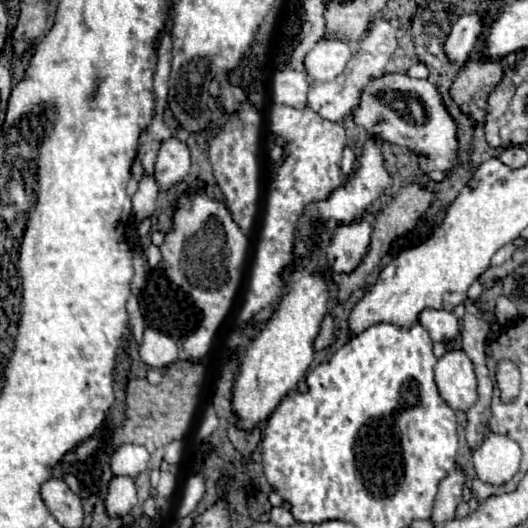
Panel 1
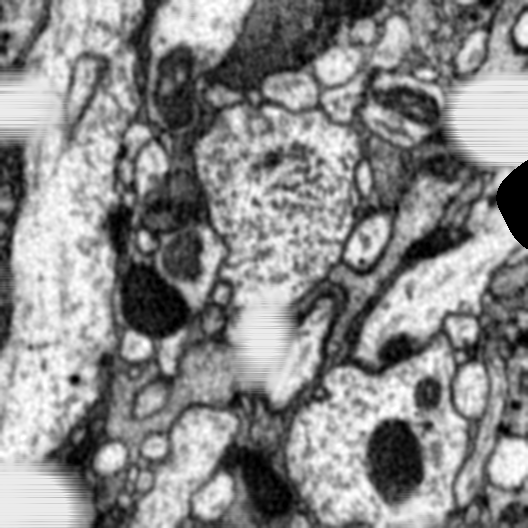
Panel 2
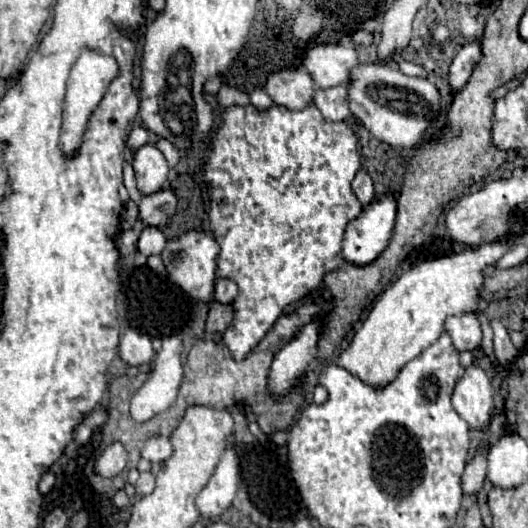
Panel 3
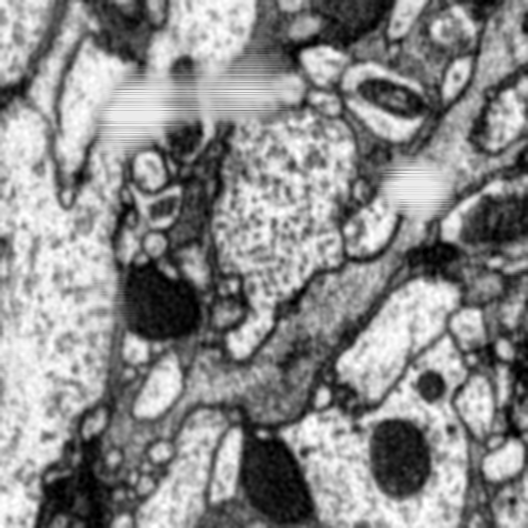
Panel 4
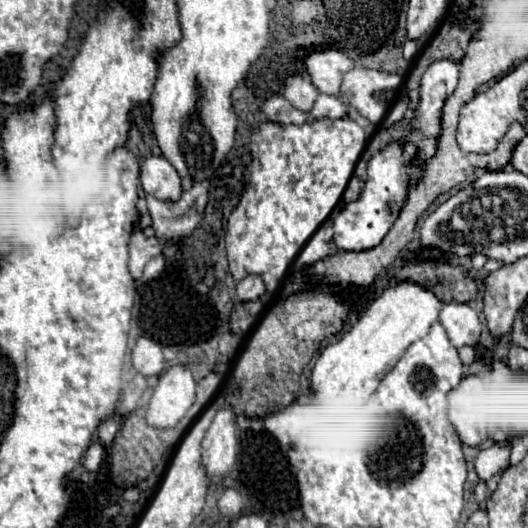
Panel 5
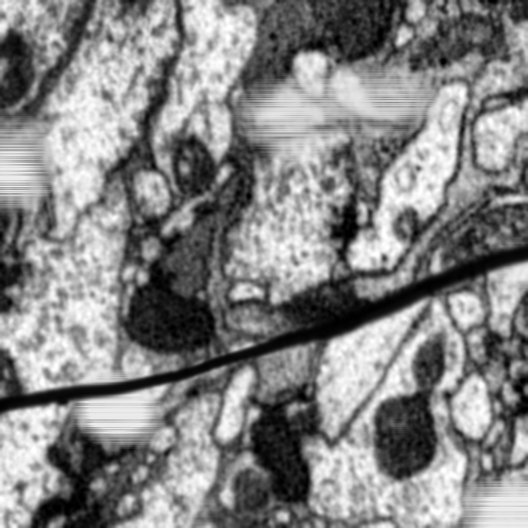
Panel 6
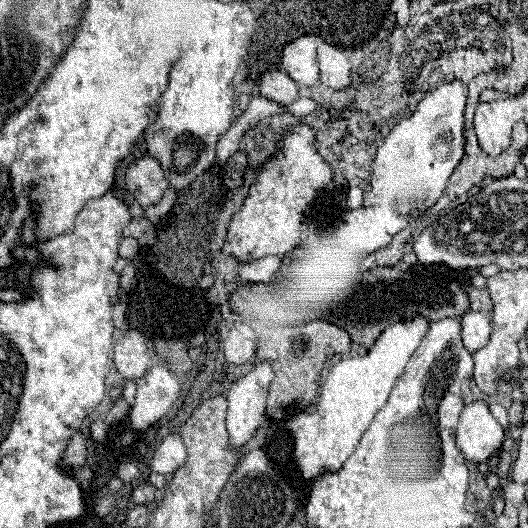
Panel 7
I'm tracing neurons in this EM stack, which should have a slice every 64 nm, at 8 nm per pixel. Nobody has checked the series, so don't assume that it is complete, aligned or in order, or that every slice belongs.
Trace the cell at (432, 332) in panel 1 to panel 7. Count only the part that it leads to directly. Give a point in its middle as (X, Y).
(476, 329)

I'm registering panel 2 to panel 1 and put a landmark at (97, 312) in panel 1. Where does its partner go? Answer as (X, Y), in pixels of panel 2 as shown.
(83, 309)

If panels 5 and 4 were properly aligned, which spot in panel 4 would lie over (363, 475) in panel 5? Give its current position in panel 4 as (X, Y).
(374, 481)

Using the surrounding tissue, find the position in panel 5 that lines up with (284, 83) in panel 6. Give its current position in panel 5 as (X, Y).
(294, 79)

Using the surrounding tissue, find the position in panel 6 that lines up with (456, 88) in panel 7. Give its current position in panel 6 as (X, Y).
(459, 98)

